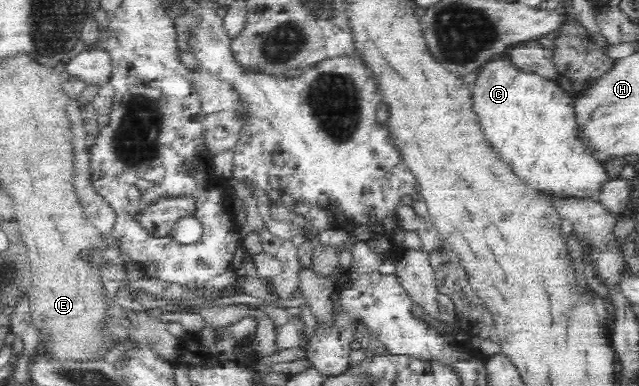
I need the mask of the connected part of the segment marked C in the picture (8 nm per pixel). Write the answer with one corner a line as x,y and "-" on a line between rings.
500,56
491,59
478,69
472,89
472,108
477,114
481,131
493,151
515,171
517,177
525,181
525,185
537,193
551,195
559,199
597,199
604,185
609,181
603,169
603,163
597,161
587,149
583,139
579,137
577,119
572,93
559,87
558,81
541,77
536,73
525,73
515,70
509,58

